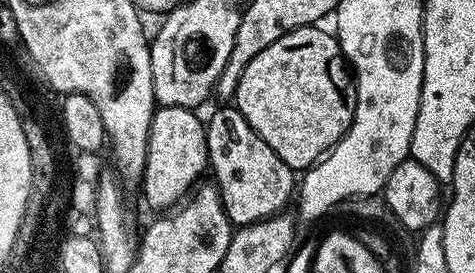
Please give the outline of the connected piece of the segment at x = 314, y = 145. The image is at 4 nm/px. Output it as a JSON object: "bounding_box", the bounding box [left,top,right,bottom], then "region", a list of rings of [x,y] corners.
{"bounding_box":[234,24,356,171],"region":[[[319,24],[298,27],[294,31],[282,35],[282,39],[274,39],[274,43],[270,43],[270,47],[266,47],[266,51],[258,51],[258,55],[254,55],[254,59],[250,59],[250,63],[246,63],[241,78],[238,79],[234,98],[234,107],[243,115],[246,123],[250,123],[250,127],[254,127],[254,131],[270,147],[270,151],[274,151],[274,155],[278,155],[278,159],[282,163],[289,165],[293,171],[303,171],[315,165],[328,150],[333,149],[340,142],[342,135],[346,135],[346,131],[354,119],[356,86],[353,78],[350,76],[349,66],[345,62],[343,53],[340,52],[340,42],[336,40],[329,30],[327,33],[326,30],[320,28],[324,27],[321,27]]]}

